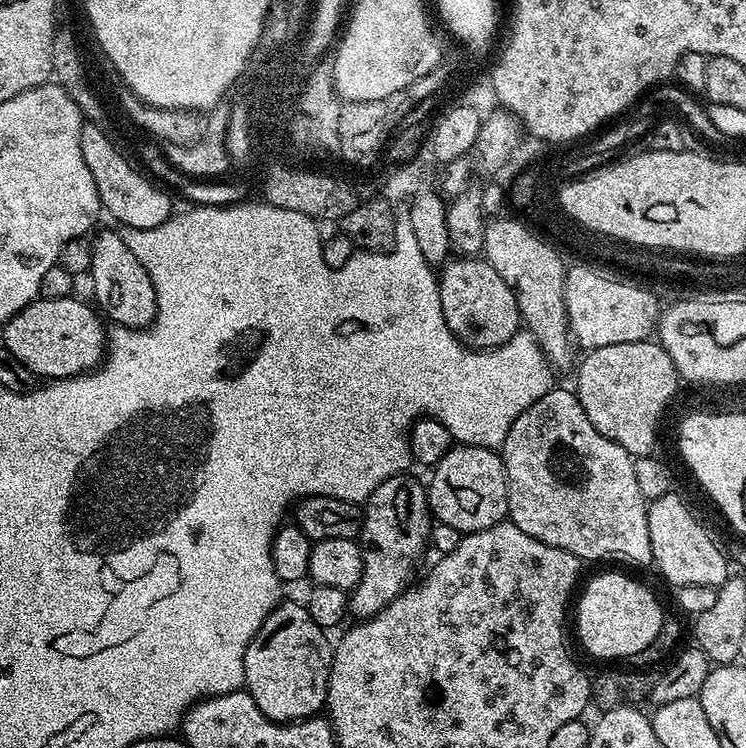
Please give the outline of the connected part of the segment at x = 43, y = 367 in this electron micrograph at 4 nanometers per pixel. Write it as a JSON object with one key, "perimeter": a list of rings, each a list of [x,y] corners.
{"perimeter":[[[71,295],[66,298],[32,300],[3,325],[2,347],[10,350],[10,354],[19,358],[37,378],[48,382],[83,376],[99,369],[106,351],[105,321],[91,303],[83,304],[76,299],[75,295]]]}

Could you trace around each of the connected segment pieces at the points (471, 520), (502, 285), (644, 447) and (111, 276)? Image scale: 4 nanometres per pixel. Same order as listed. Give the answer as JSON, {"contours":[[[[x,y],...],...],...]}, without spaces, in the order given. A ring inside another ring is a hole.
{"contours":[[[[456,444],[431,469],[432,477],[426,480],[428,506],[439,523],[454,526],[462,534],[481,532],[495,524],[505,523],[508,514],[508,475],[504,469],[504,457],[499,451],[482,446]]],[[[475,256],[449,259],[439,269],[438,283],[446,326],[450,326],[462,344],[481,350],[497,348],[515,332],[521,331],[516,292],[506,286],[506,282],[502,282],[502,274],[498,274],[498,270],[494,270],[494,266],[490,266],[487,260]]],[[[655,339],[618,342],[614,346],[593,348],[575,369],[574,391],[586,418],[594,422],[594,430],[610,442],[618,442],[632,457],[651,456],[656,444],[660,419],[676,392],[678,373],[670,354]]],[[[119,231],[117,233],[98,232],[91,237],[92,270],[90,279],[92,279],[92,292],[96,295],[95,303],[98,305],[99,311],[109,321],[112,319],[113,325],[121,328],[148,327],[156,316],[156,291],[146,266],[142,266],[142,262],[138,262],[138,258],[134,258],[134,250],[125,242]]]]}

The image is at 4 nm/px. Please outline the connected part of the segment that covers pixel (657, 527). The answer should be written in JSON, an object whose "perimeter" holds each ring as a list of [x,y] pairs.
{"perimeter":[[[675,491],[648,504],[648,529],[654,568],[657,568],[672,586],[710,586],[716,588],[730,575],[730,560],[725,549],[712,541],[712,536],[700,525],[700,520],[684,505]]]}

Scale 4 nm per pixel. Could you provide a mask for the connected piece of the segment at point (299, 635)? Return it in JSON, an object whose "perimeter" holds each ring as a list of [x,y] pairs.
{"perimeter":[[[281,602],[262,622],[254,634],[244,655],[244,688],[254,698],[258,710],[277,724],[299,722],[317,715],[325,707],[328,698],[328,675],[332,665],[333,645],[328,644],[325,629],[319,628],[310,618],[303,603],[287,604]]]}

